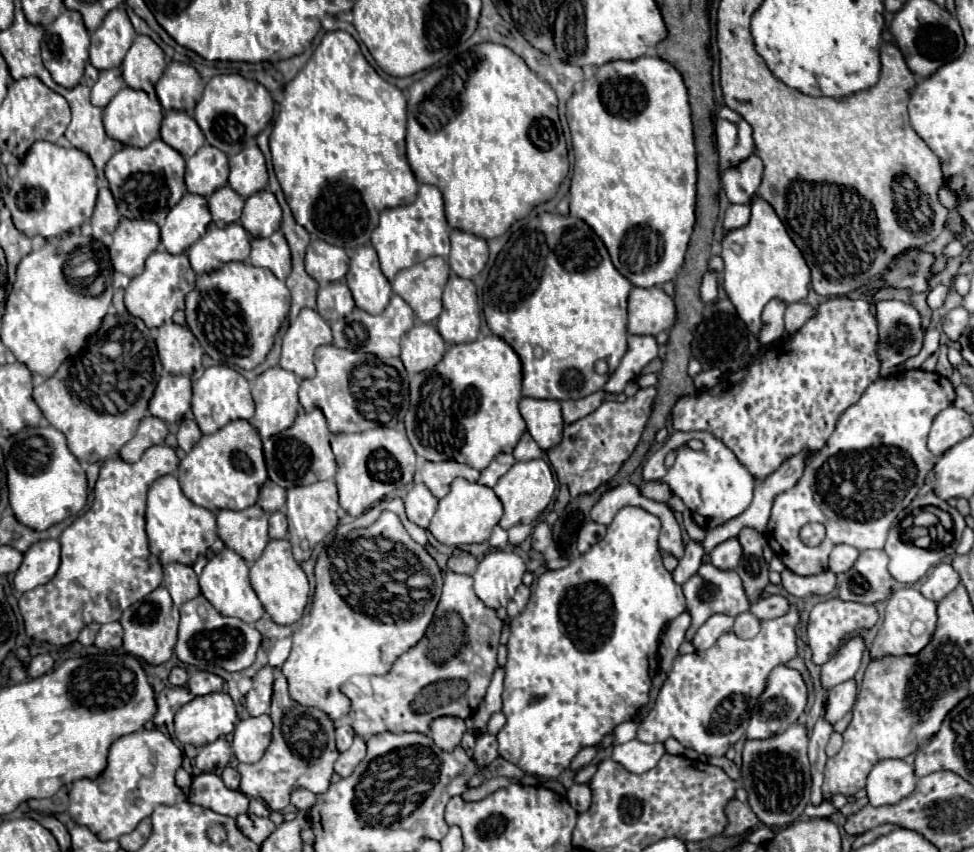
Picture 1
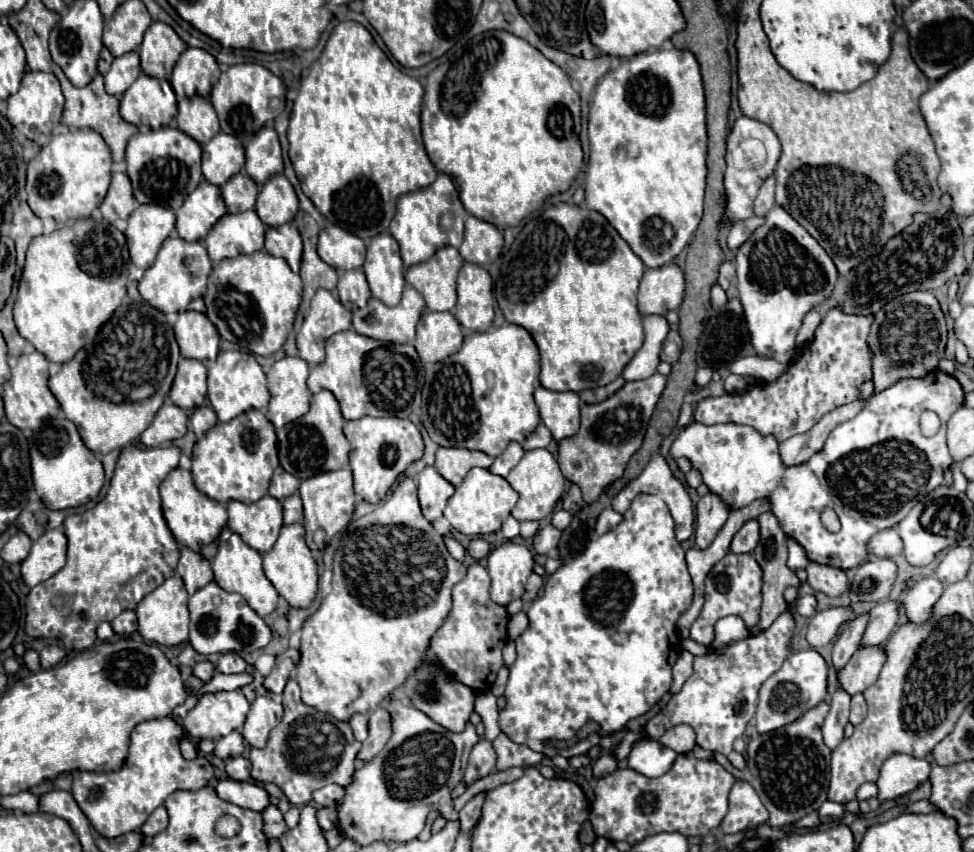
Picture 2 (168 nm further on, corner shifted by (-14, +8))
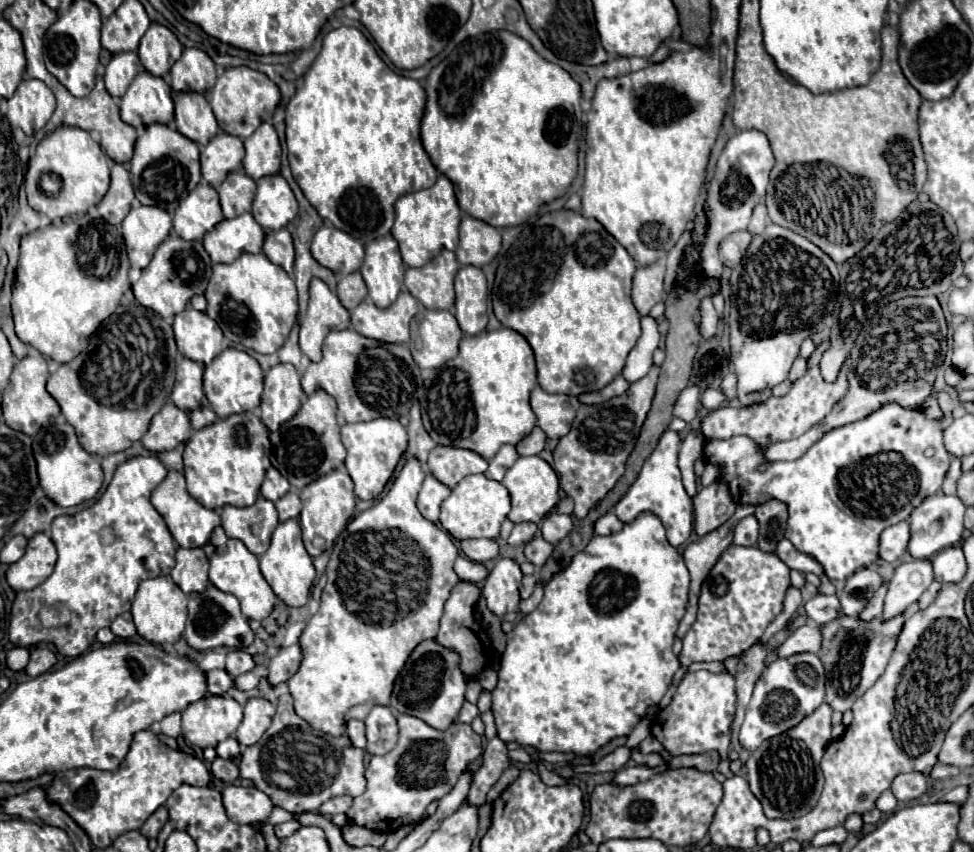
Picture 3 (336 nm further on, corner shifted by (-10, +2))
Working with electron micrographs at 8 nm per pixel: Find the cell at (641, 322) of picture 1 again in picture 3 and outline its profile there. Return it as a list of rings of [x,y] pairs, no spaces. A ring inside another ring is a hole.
[[[655,262],[651,266],[639,266],[633,276],[633,304],[641,316],[647,316],[649,310],[663,300],[663,276],[665,264]]]

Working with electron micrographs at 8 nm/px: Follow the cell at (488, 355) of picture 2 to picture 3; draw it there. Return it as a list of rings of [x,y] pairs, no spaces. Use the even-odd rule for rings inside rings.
[[[511,328],[465,336],[459,354],[431,372],[423,426],[443,446],[467,448],[491,460],[503,444],[517,444],[535,426],[529,394],[537,386],[537,369],[529,342]]]

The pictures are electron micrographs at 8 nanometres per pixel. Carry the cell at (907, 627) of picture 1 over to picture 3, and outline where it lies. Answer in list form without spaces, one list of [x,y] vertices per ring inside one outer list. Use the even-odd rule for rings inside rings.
[[[933,582],[933,584],[923,592],[923,596],[919,598],[919,606],[921,606],[921,608],[927,608],[927,606],[933,602],[933,598],[937,596],[939,588],[941,588],[941,584],[939,584],[939,582]]]

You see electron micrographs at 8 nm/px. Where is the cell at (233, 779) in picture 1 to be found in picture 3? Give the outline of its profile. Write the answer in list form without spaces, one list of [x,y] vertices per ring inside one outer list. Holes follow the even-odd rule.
[[[219,756],[211,762],[211,772],[215,778],[223,780],[225,784],[233,784],[239,780],[239,768],[231,760],[223,760]]]

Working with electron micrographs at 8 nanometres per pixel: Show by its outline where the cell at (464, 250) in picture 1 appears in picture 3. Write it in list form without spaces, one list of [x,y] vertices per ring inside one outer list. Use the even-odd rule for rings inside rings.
[[[465,214],[459,226],[459,246],[455,250],[457,260],[467,266],[489,264],[501,250],[501,234],[495,226],[475,220]]]

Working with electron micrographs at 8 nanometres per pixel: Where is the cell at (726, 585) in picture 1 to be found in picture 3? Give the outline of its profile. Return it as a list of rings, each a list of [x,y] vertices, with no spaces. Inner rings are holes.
[[[731,544],[711,568],[709,576],[703,582],[699,596],[699,612],[697,622],[683,638],[683,650],[679,654],[679,662],[689,666],[693,662],[713,662],[727,660],[731,656],[743,656],[765,632],[765,628],[781,614],[783,598],[789,588],[789,568],[779,560],[779,556],[771,556],[771,552],[759,552],[757,546],[735,546]]]

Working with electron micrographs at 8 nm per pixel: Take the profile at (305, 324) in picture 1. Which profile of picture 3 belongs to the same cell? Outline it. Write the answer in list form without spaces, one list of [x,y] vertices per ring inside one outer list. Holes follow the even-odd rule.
[[[313,278],[309,286],[309,308],[307,316],[301,322],[299,330],[299,346],[303,354],[311,358],[311,362],[321,360],[321,346],[325,336],[331,330],[349,328],[349,312],[339,302],[337,294],[323,284],[323,280]]]

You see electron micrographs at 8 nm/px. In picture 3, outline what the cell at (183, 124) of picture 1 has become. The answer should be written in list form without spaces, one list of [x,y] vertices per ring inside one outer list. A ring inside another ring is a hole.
[[[179,92],[175,96],[175,124],[189,140],[205,146],[219,130],[209,102],[199,92]]]

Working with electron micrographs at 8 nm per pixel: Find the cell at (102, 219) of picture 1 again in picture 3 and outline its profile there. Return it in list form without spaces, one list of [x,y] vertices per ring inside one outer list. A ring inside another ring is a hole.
[[[113,162],[111,166],[111,186],[103,200],[99,202],[97,210],[109,224],[121,224],[127,212],[131,210],[133,202],[133,184],[127,170],[127,164]]]

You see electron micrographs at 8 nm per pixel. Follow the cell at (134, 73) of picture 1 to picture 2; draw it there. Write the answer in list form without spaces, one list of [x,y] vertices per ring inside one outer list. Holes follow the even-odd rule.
[[[153,22],[139,48],[141,56],[141,70],[147,76],[159,80],[169,78],[175,62],[179,60],[181,52],[187,44],[175,34],[175,30],[163,22]]]

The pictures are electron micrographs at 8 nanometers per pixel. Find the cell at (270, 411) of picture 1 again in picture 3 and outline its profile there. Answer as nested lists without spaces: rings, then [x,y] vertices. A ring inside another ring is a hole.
[[[277,364],[265,374],[265,390],[261,396],[261,406],[259,406],[259,416],[263,424],[271,432],[279,431],[279,426],[291,416],[301,406],[301,384],[299,384],[299,374],[291,364]]]

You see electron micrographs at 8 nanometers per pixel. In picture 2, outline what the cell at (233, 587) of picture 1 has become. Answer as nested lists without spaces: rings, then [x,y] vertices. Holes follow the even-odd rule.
[[[233,534],[227,542],[219,542],[219,552],[213,560],[213,574],[215,574],[215,582],[227,590],[227,592],[237,592],[241,594],[247,604],[259,614],[259,616],[267,616],[277,608],[277,600],[279,594],[273,588],[273,584],[267,580],[267,576],[263,574],[263,564],[261,564],[261,554],[247,546],[237,534]]]

